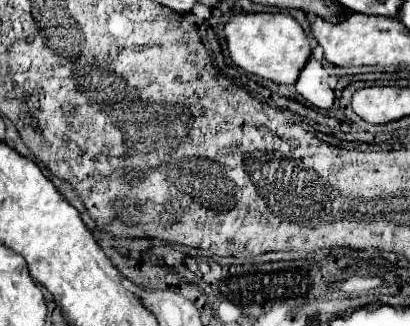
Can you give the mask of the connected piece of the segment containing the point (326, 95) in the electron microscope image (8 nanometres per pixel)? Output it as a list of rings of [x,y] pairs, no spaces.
[[[308,58],[304,70],[300,70],[300,78],[294,84],[296,92],[308,100],[316,108],[330,108],[334,104],[334,90],[328,84],[328,72],[322,62]]]

